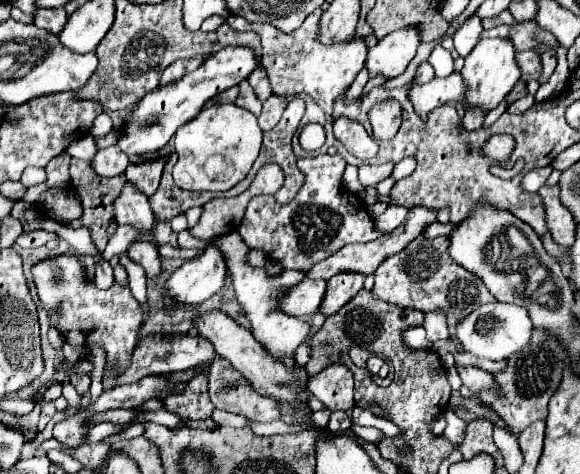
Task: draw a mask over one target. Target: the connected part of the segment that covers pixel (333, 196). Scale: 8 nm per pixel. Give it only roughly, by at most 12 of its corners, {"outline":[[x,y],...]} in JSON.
{"outline":[[340,155],[298,159],[288,205],[250,199],[238,233],[284,269],[312,269],[382,233],[340,187]]}

